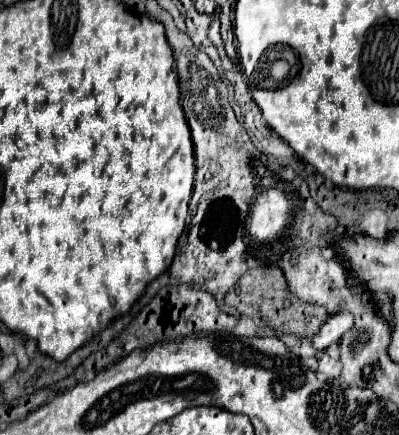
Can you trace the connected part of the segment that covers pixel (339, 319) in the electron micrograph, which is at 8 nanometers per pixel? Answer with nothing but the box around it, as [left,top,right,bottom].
[312,312,354,350]

